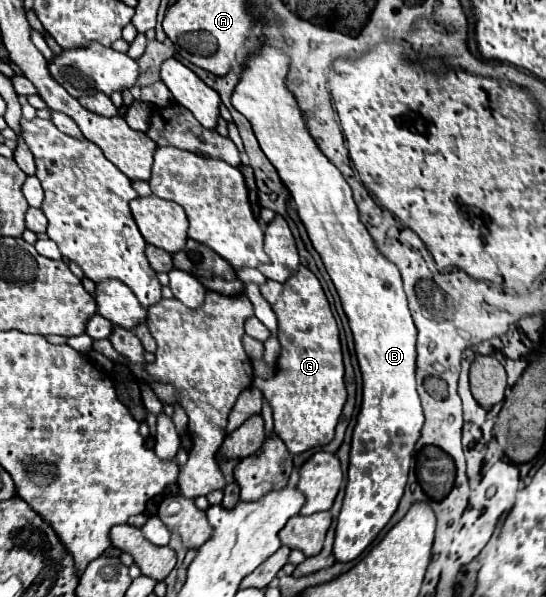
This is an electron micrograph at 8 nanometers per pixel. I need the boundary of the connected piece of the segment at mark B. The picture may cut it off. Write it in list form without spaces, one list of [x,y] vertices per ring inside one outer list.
[[[269,47],[257,51],[247,59],[231,103],[251,121],[263,153],[289,189],[313,247],[319,251],[341,295],[355,337],[363,373],[363,403],[353,431],[345,499],[333,545],[337,561],[353,561],[393,517],[403,497],[413,447],[425,421],[415,383],[417,329],[407,307],[399,269],[377,251],[369,231],[359,221],[351,187],[311,139],[301,109],[283,83],[287,67],[289,59],[281,51]]]

